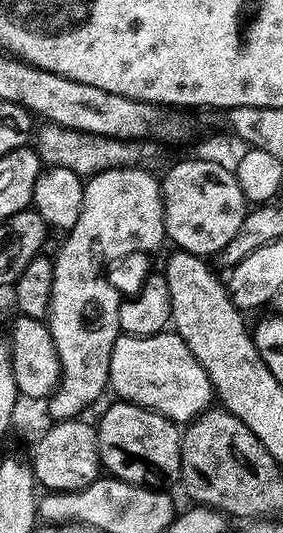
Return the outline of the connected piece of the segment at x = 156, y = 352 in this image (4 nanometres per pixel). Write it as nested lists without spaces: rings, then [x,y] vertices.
[[[163,331],[156,335],[148,335],[147,337],[128,337],[120,335],[116,339],[116,343],[112,347],[112,355],[110,356],[110,383],[109,388],[114,389],[115,398],[123,401],[129,401],[132,405],[139,405],[145,409],[151,409],[154,413],[160,414],[162,417],[168,417],[175,423],[189,423],[198,416],[199,413],[205,413],[212,401],[212,390],[210,388],[210,380],[204,371],[204,367],[192,355],[192,351],[188,351],[188,347],[184,343],[184,339],[180,339],[178,334],[173,331]]]

